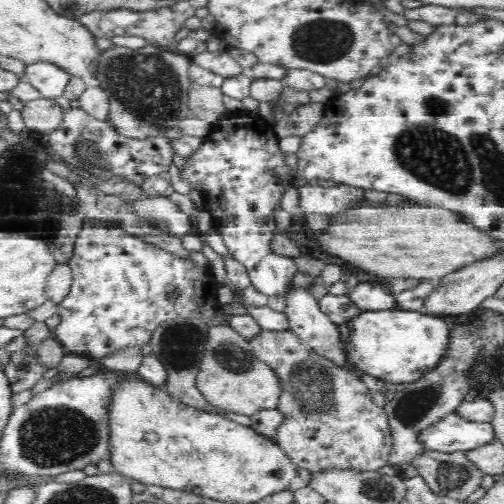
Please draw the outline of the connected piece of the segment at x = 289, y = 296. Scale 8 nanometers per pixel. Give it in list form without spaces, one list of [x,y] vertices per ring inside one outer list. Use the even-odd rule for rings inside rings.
[[[304,286],[293,287],[285,294],[285,314],[289,329],[304,339],[314,352],[334,361],[344,368],[350,368],[344,359],[341,340],[335,323],[320,310],[318,299]]]

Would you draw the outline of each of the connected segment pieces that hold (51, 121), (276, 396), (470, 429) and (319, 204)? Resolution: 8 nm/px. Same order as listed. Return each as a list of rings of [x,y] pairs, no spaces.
[[[42,97],[27,100],[19,111],[26,128],[49,133],[61,121],[63,109],[50,98]]]
[[[227,324],[210,325],[208,345],[209,348],[200,366],[196,384],[203,394],[204,400],[210,406],[217,410],[223,410],[223,412],[250,417],[258,414],[261,410],[279,408],[280,397],[284,392],[282,379],[280,379],[280,375],[276,373],[276,370],[268,366],[268,363],[259,360],[254,355],[252,347],[249,346],[248,338],[236,332]]]
[[[454,410],[446,411],[439,419],[428,423],[415,437],[426,449],[452,452],[476,448],[491,439],[494,432],[491,421],[474,422]]]
[[[298,183],[296,192],[300,201],[299,213],[304,216],[310,214],[340,214],[353,203],[362,201],[362,189],[352,186]]]

